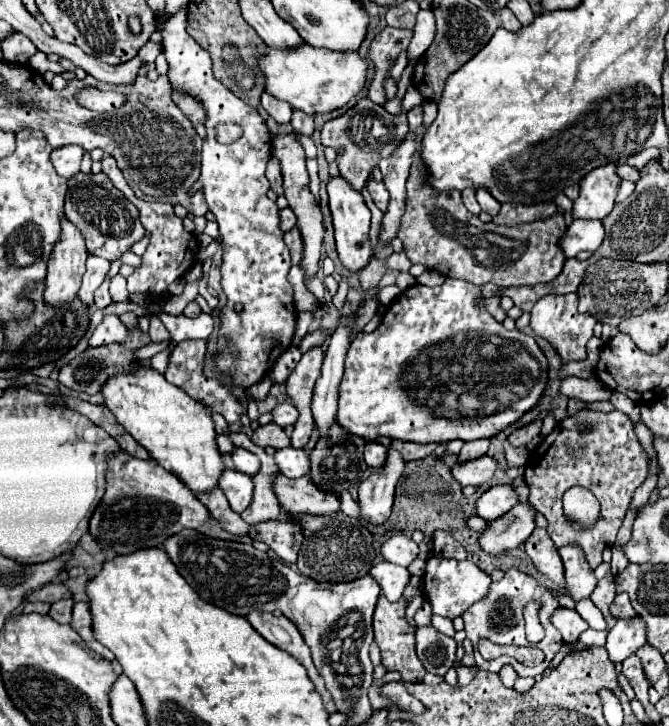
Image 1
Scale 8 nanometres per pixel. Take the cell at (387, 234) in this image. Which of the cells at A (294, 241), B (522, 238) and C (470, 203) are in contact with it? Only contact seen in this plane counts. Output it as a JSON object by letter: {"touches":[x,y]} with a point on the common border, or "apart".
{"A":"apart","B":{"touches":[406,184]},"C":"apart"}

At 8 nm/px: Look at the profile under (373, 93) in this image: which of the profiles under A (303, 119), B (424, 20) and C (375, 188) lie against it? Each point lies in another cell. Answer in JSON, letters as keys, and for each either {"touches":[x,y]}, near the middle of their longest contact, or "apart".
{"A":"apart","B":{"touches":[410,40]},"C":"apart"}

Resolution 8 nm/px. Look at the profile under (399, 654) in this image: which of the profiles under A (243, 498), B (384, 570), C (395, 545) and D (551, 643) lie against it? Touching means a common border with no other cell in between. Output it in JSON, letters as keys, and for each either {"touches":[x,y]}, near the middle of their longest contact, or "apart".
{"A":"apart","B":{"touches":[389,599]},"C":"apart","D":"apart"}

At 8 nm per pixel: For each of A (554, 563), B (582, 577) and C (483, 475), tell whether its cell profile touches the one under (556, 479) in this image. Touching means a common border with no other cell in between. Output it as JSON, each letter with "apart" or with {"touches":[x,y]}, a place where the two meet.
{"A":{"touches":[551,539]},"B":{"touches":[582,551]},"C":"apart"}

